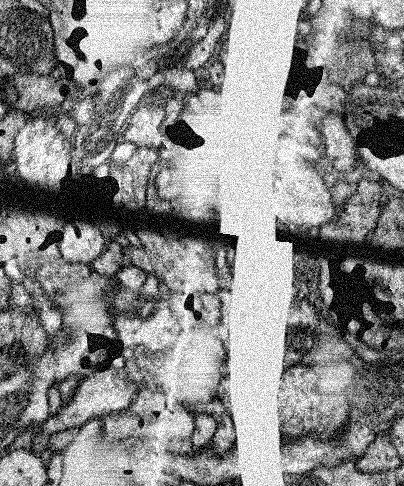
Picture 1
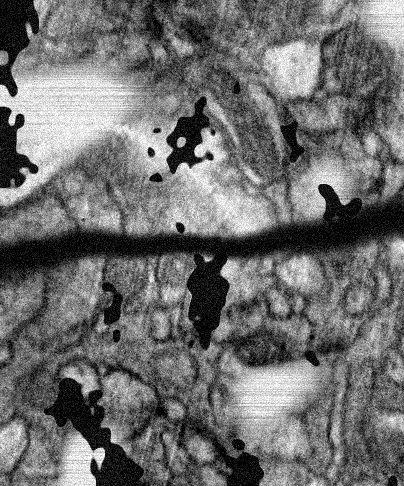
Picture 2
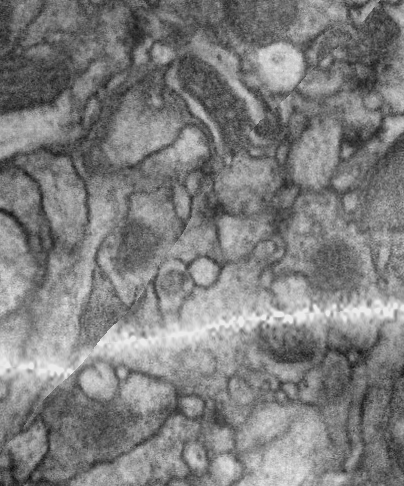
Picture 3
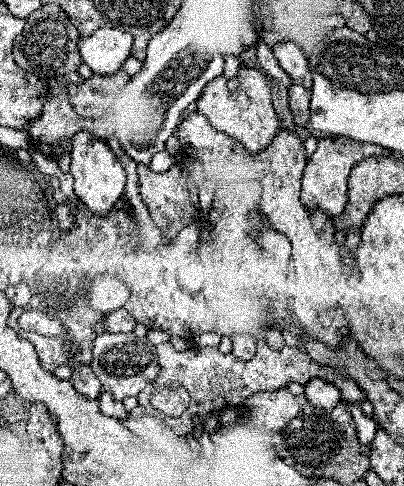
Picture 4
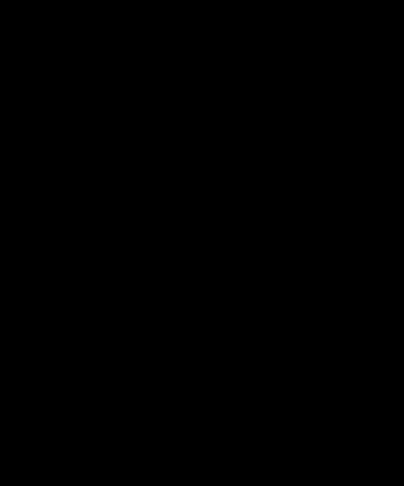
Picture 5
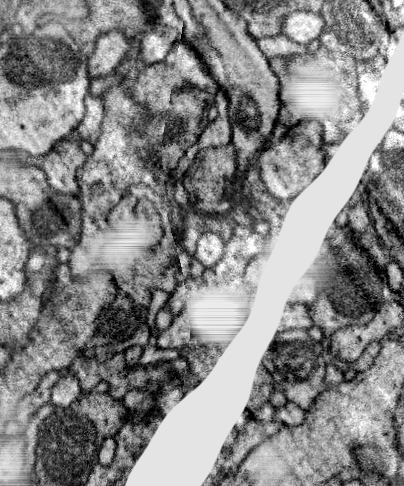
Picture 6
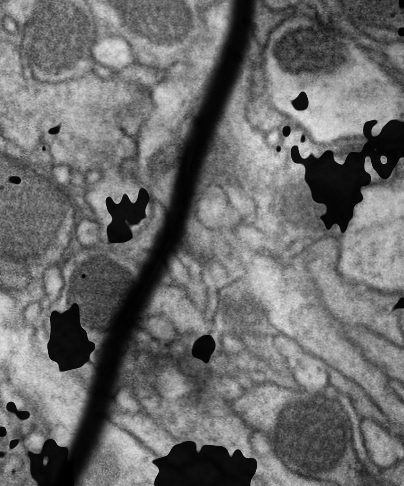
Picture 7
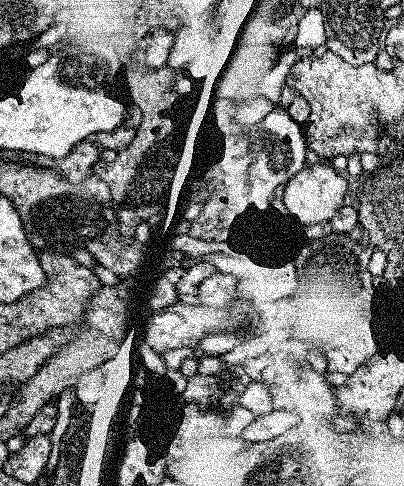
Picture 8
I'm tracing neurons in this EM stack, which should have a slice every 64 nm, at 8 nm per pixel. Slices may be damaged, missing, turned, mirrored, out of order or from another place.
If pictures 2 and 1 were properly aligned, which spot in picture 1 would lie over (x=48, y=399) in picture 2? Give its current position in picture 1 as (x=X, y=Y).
(x=369, y=396)

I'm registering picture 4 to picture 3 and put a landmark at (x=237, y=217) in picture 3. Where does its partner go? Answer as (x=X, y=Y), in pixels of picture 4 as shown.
(x=174, y=232)

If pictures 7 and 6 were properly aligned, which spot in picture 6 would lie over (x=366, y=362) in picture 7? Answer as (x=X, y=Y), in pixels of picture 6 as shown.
(x=12, y=374)

